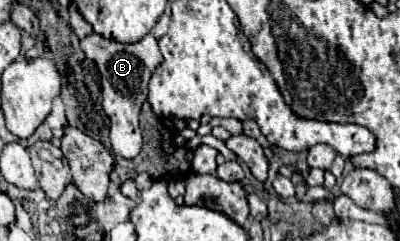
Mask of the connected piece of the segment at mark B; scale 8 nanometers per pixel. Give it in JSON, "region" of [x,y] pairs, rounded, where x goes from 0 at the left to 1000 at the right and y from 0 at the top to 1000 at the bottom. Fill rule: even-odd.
{"region":[[[228,141],[203,166],[203,199],[223,249],[243,266],[253,315],[253,398],[258,398],[258,456],[273,481],[273,589],[288,647],[303,656],[338,656],[355,618],[358,573],[348,523],[353,432],[368,398],[368,349],[383,307],[383,282],[408,249],[393,166],[383,141],[368,141],[358,166],[338,183],[303,183],[288,166],[263,166],[248,141]]]}

